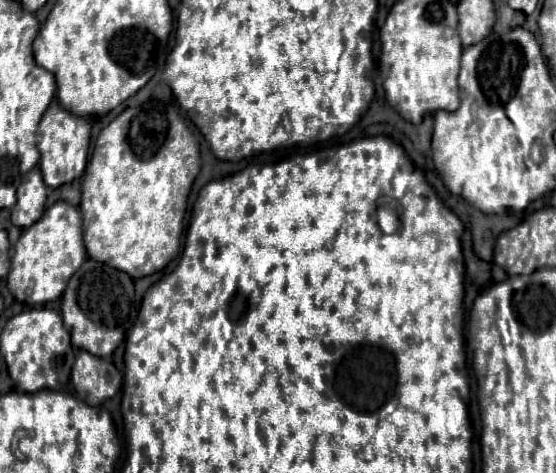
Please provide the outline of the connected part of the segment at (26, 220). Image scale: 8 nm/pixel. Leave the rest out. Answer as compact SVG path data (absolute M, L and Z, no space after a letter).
M34 168L26 174L16 196L18 202L12 208L12 222L20 228L28 228L40 220L46 206L46 184L40 176L40 168Z

